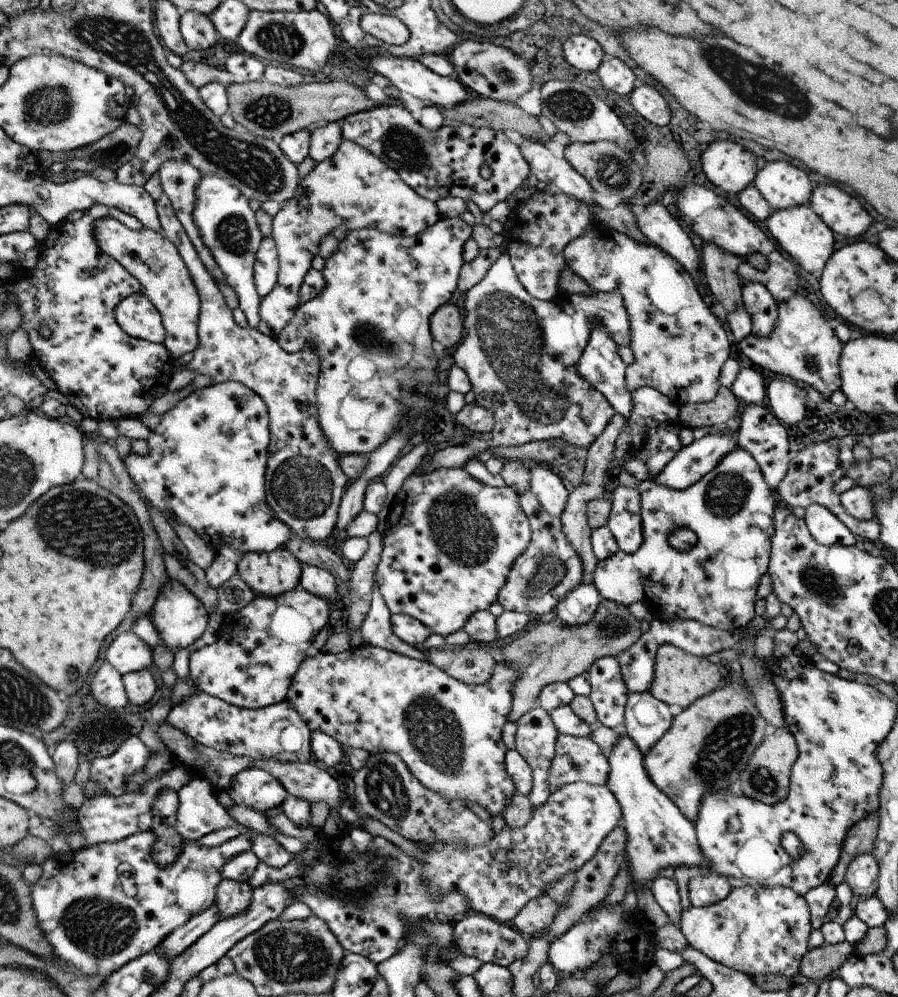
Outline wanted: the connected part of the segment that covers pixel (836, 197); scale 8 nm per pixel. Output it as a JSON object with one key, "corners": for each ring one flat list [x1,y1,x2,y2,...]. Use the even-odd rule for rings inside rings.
{"corners":[[816,184,808,205,832,233,860,238,872,224,862,204,832,184]]}

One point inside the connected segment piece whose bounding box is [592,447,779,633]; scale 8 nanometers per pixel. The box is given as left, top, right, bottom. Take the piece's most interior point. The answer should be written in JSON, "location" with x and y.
{"location":[731,509]}

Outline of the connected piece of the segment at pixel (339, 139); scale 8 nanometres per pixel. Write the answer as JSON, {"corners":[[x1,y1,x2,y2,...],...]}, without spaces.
{"corners":[[336,123,313,127,311,132,310,157,320,163,331,158,343,142,342,128]]}

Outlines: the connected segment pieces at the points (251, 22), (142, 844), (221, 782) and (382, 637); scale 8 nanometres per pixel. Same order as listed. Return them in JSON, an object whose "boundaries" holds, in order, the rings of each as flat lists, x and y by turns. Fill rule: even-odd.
{"boundaries":[[[322,11,250,12,244,29,236,41,251,56,273,64,296,66,319,73,324,70,330,54,336,50,336,34]],[[243,830,242,833,233,840,228,840,228,843,222,844,215,848,202,847,198,842,184,841,181,856,178,856,177,862,174,862,167,868,159,868,154,861,151,860,152,846,155,844,155,834,151,831,137,833,120,843,103,843,96,847,84,847,78,851,71,851,60,860,54,856,48,858,42,864,43,874,41,878,34,885,31,886,31,902,33,903,33,910,37,915,39,928,42,930,47,943,52,948,53,958,58,966,64,968,74,969,86,975,103,975,104,977,112,975,119,971,120,968,127,966,132,960,143,956,144,954,155,951,160,945,164,943,173,931,183,927,196,915,203,911,207,911,215,903,218,884,223,880,222,869,227,860,233,854,240,854,245,851,250,851,251,848,251,832,252,830]],[[166,720,160,724,158,736,166,748,184,766,202,769,208,782,215,790,228,790,236,774,255,766,256,760,249,757,236,757,226,752,200,745,184,732,169,726]],[[376,581,373,583,369,598,371,608,367,613,367,618,362,622,360,628,358,628,367,645,381,647,412,659,430,661,429,654,427,657,424,651,421,652,416,647,411,647,402,640,399,640,398,636,392,633,390,625,392,614,387,608,384,598,380,595]]]}

